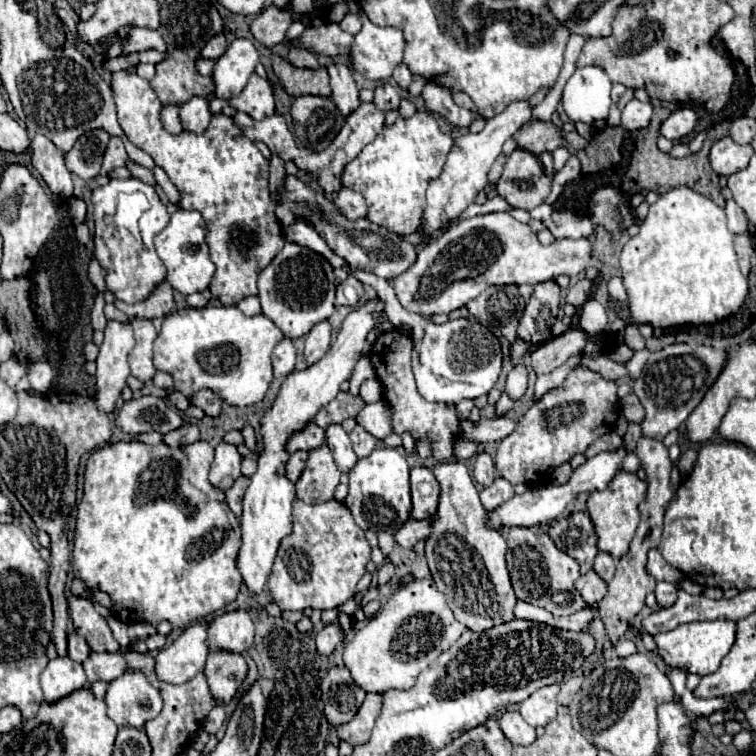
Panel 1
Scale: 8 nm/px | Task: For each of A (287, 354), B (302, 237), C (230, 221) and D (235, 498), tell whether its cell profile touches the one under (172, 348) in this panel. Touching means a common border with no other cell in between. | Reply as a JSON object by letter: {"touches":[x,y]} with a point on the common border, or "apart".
{"A":{"touches":[271,357]},"B":"apart","C":{"touches":[226,305]},"D":"apart"}

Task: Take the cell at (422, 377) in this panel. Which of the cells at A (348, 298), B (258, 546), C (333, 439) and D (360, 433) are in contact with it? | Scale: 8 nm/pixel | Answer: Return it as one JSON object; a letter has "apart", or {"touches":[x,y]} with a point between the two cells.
{"A":{"touches":[356,277]},"B":{"touches":[384,303]},"C":"apart","D":"apart"}

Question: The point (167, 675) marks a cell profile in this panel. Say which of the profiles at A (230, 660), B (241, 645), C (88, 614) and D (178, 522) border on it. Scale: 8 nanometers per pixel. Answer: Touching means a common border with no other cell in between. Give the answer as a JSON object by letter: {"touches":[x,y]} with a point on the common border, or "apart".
{"A":{"touches":[205,661]},"B":{"touches":[205,640]},"C":"apart","D":{"touches":[190,623]}}

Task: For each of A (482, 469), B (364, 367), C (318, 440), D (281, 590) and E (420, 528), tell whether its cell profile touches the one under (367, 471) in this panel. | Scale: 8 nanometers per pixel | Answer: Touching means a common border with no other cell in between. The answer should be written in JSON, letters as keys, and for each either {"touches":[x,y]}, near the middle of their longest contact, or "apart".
{"A":"apart","B":"apart","C":"apart","D":{"touches":[352,517]},"E":{"touches":[400,526]}}

